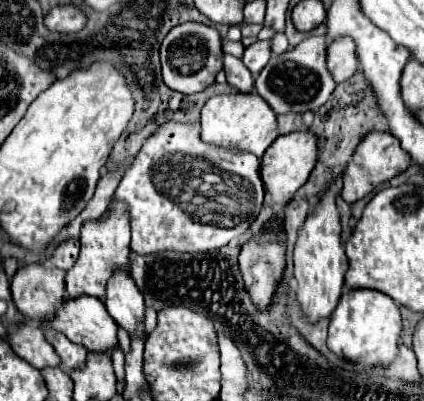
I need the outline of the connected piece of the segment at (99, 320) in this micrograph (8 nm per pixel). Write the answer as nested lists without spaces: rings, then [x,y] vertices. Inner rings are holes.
[[[83,295],[83,299],[69,299],[67,307],[63,307],[63,315],[59,315],[55,323],[43,325],[43,329],[47,327],[61,331],[91,353],[113,353],[119,345],[117,327],[105,303],[89,295]]]

